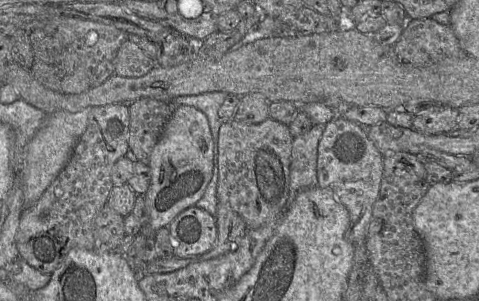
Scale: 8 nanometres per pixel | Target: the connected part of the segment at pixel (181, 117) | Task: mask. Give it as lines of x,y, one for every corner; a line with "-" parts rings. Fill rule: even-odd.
175,106
148,162
150,186
144,194
149,209
149,225
157,231
168,225
203,197
214,169
214,142
207,116
191,106

